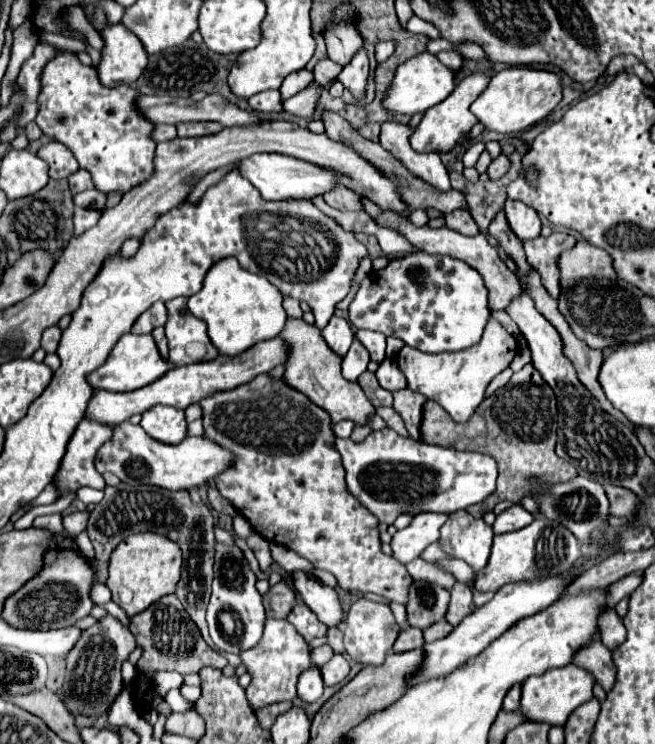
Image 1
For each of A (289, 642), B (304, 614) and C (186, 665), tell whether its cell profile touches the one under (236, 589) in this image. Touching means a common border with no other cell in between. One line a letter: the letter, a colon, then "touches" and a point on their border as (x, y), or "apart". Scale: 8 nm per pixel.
A: touches (258, 641)
B: apart
C: touches (218, 652)

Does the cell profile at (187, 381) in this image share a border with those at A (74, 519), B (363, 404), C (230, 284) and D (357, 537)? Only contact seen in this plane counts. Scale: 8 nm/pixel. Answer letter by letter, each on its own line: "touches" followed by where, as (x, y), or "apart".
A: apart
B: touches (287, 347)
C: touches (250, 347)
D: touches (233, 388)

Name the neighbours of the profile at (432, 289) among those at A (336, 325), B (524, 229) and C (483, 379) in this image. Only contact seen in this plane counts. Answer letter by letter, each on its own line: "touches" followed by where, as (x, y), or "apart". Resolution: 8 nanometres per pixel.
A: touches (350, 324)
B: apart
C: touches (450, 351)

